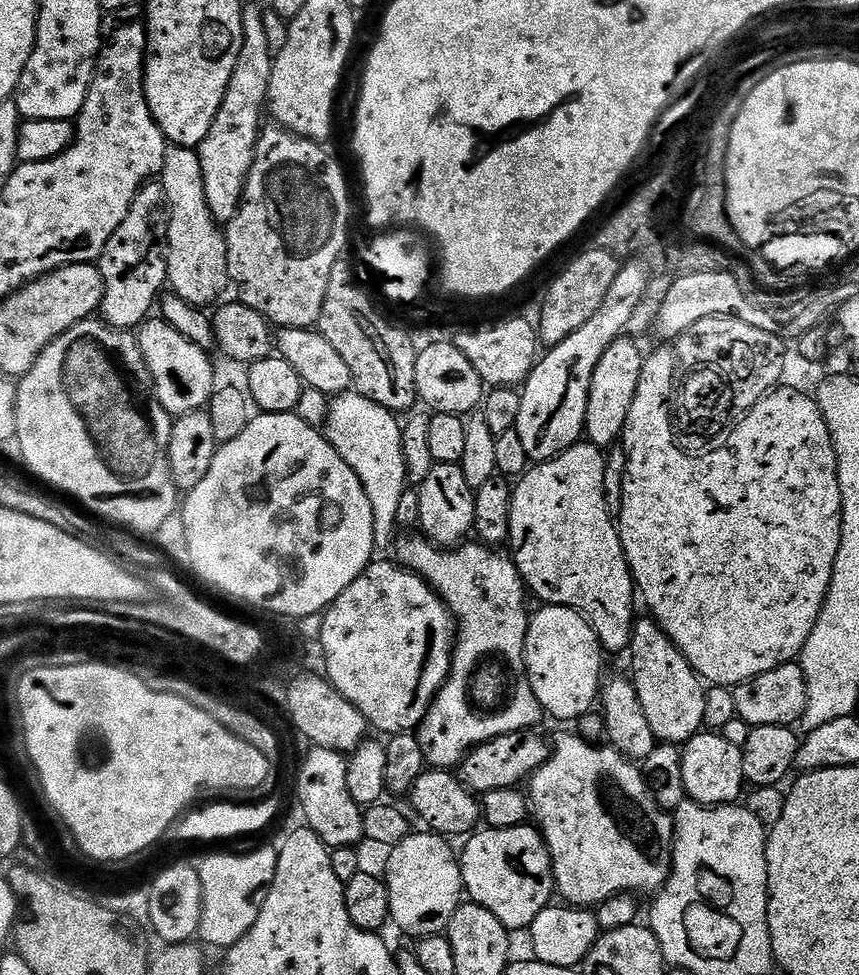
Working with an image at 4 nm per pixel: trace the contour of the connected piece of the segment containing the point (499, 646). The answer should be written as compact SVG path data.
M404 534L394 544L395 559L409 572L416 573L431 584L458 621L452 649L452 668L418 729L424 763L436 770L455 769L473 748L502 734L531 729L542 717L538 698L534 698L534 690L524 678L515 681L511 689L515 699L505 715L491 719L474 716L464 700L468 672L485 652L502 652L518 670L523 669L524 643L530 619L530 612L524 609L526 585L520 571L516 569L515 559L508 554L503 556L500 550L483 542L475 543L465 542L455 548L437 548L423 534Z

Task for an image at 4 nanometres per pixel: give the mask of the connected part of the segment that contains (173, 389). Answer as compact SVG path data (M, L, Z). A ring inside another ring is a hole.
M149 318L138 329L140 349L144 355L146 366L152 375L152 387L156 393L156 401L173 417L185 416L187 412L199 412L211 401L214 391L212 384L212 364L208 361L209 353L198 347L189 338L170 325L163 318Z

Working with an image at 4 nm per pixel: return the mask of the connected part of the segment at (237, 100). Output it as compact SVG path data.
M245 3L243 10L242 46L238 50L238 62L234 66L234 74L230 74L230 86L222 98L222 106L218 106L218 114L210 126L210 134L206 134L198 149L206 202L210 206L210 214L217 222L227 222L235 218L244 199L244 187L262 131L260 119L266 116L274 59L266 42L265 9L256 4Z

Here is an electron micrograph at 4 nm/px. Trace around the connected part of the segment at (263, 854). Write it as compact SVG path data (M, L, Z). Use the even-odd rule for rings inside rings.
M260 848L245 856L208 856L198 864L202 882L202 922L198 933L212 948L227 950L243 938L258 922L262 902L274 882L277 849Z

